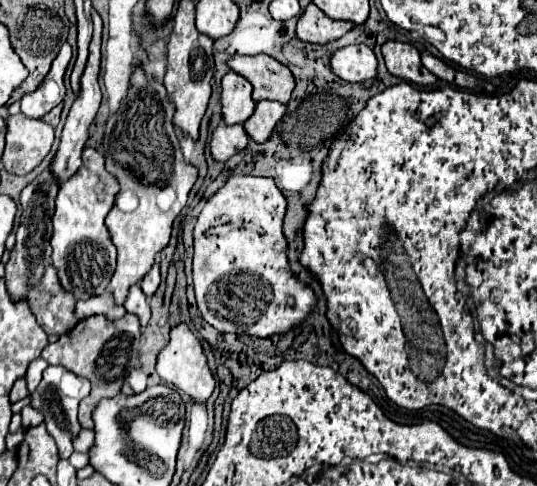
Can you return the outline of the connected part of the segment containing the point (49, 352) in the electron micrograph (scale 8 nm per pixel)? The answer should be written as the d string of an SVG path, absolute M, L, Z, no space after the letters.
M126 313L118 321L110 321L104 315L90 315L86 319L80 319L78 325L68 335L62 335L56 343L48 343L46 349L42 351L42 359L46 363L50 363L50 365L58 365L60 363L66 369L70 369L72 373L82 375L82 377L92 381L92 391L90 391L90 395L86 399L80 401L80 411L78 411L78 419L80 419L80 425L84 429L92 429L92 411L96 409L96 403L100 399L104 399L104 397L116 397L120 393L124 379L138 365L138 345L140 345L140 321L138 321L136 315Z

